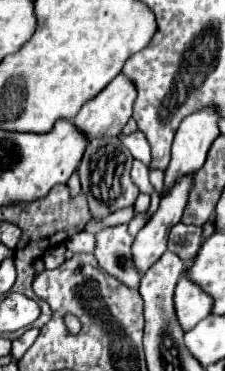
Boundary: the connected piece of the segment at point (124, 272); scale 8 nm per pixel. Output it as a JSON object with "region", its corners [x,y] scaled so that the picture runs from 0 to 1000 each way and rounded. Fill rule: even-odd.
{"region":[[[560,604],[462,615],[453,625],[427,631],[418,690],[444,722],[489,733],[507,749],[551,760],[560,771],[613,776],[622,739],[587,712],[587,685],[578,685],[587,647],[596,642],[569,631]]]}

